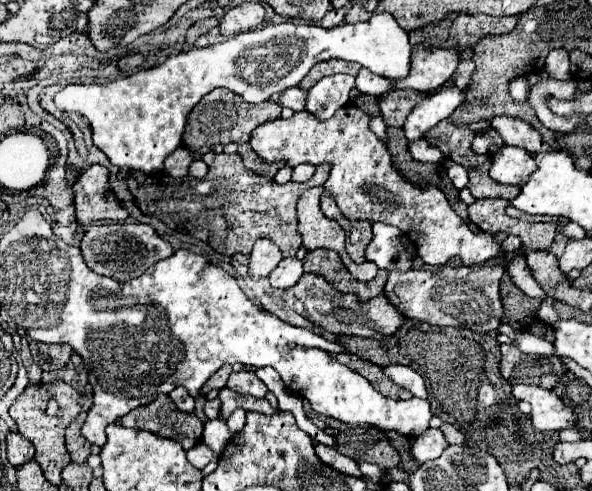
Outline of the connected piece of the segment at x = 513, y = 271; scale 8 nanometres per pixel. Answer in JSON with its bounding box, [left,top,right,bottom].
[507,252,547,298]

